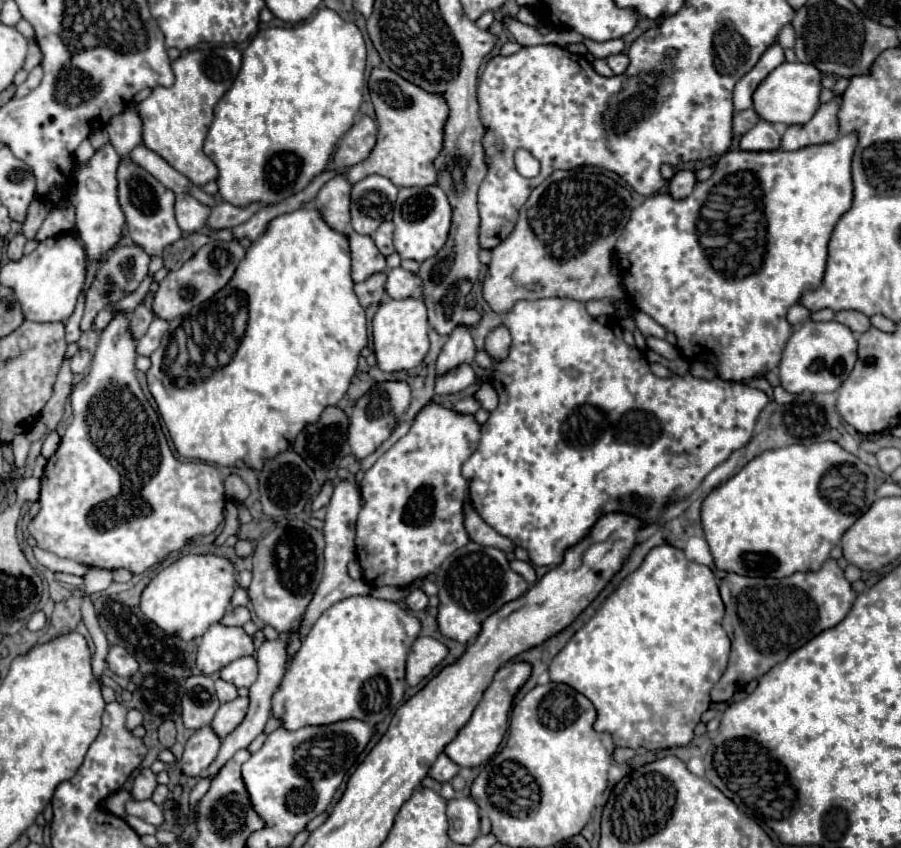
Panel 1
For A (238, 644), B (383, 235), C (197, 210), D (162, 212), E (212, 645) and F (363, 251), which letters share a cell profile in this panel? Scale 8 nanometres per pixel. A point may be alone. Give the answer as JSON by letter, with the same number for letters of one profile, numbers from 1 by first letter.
{"A":1,"B":2,"C":3,"D":4,"E":1,"F":5}

